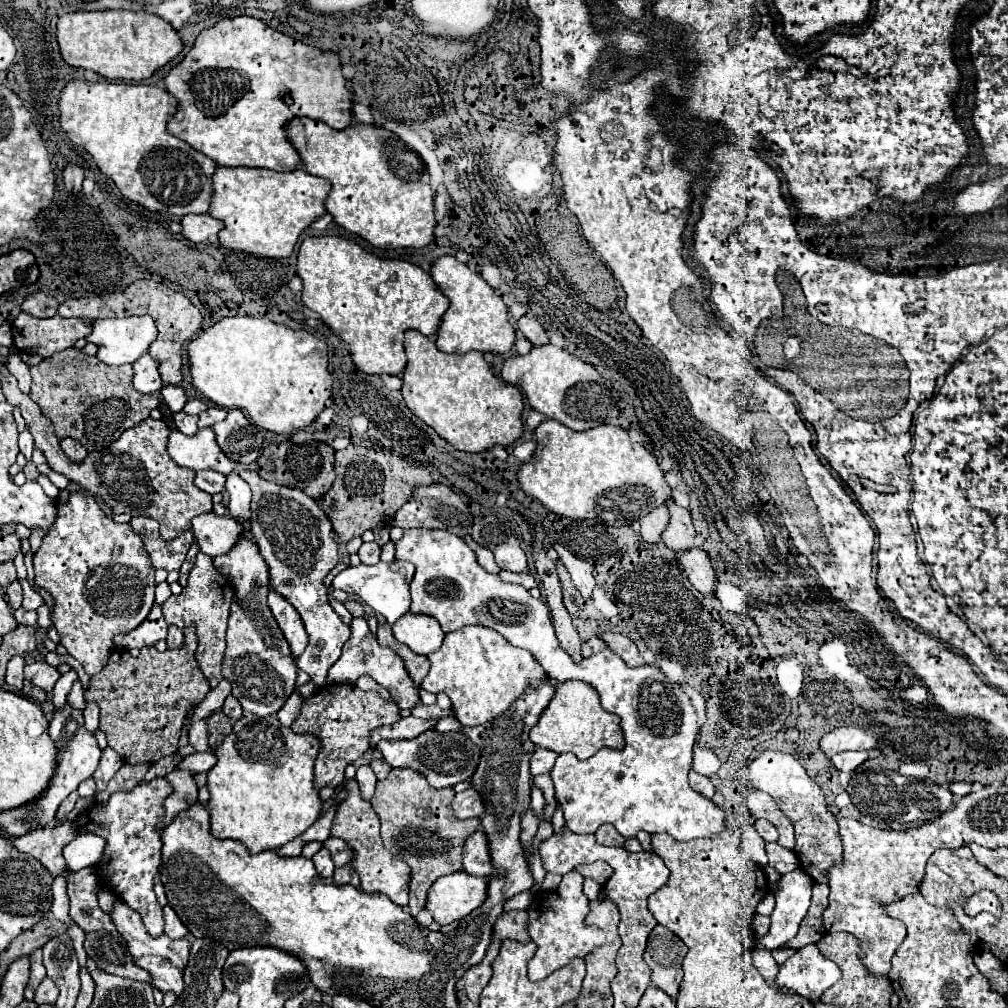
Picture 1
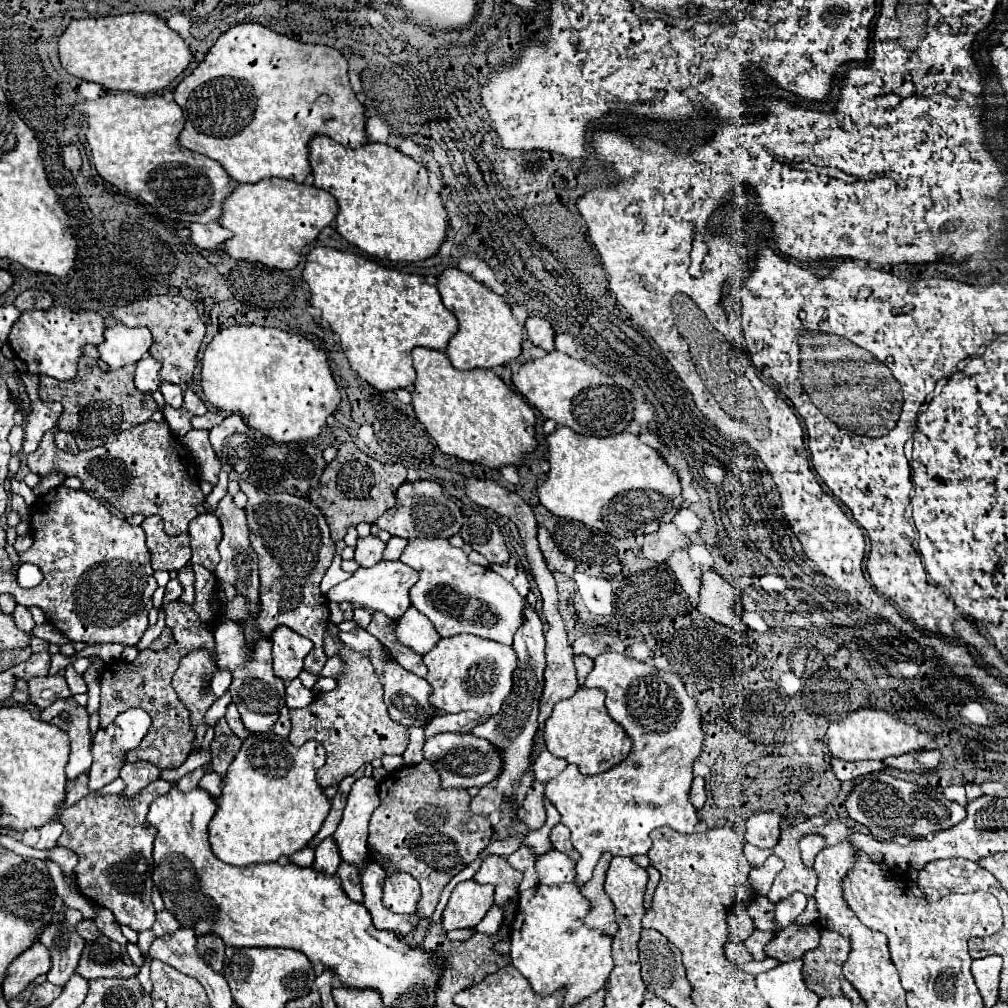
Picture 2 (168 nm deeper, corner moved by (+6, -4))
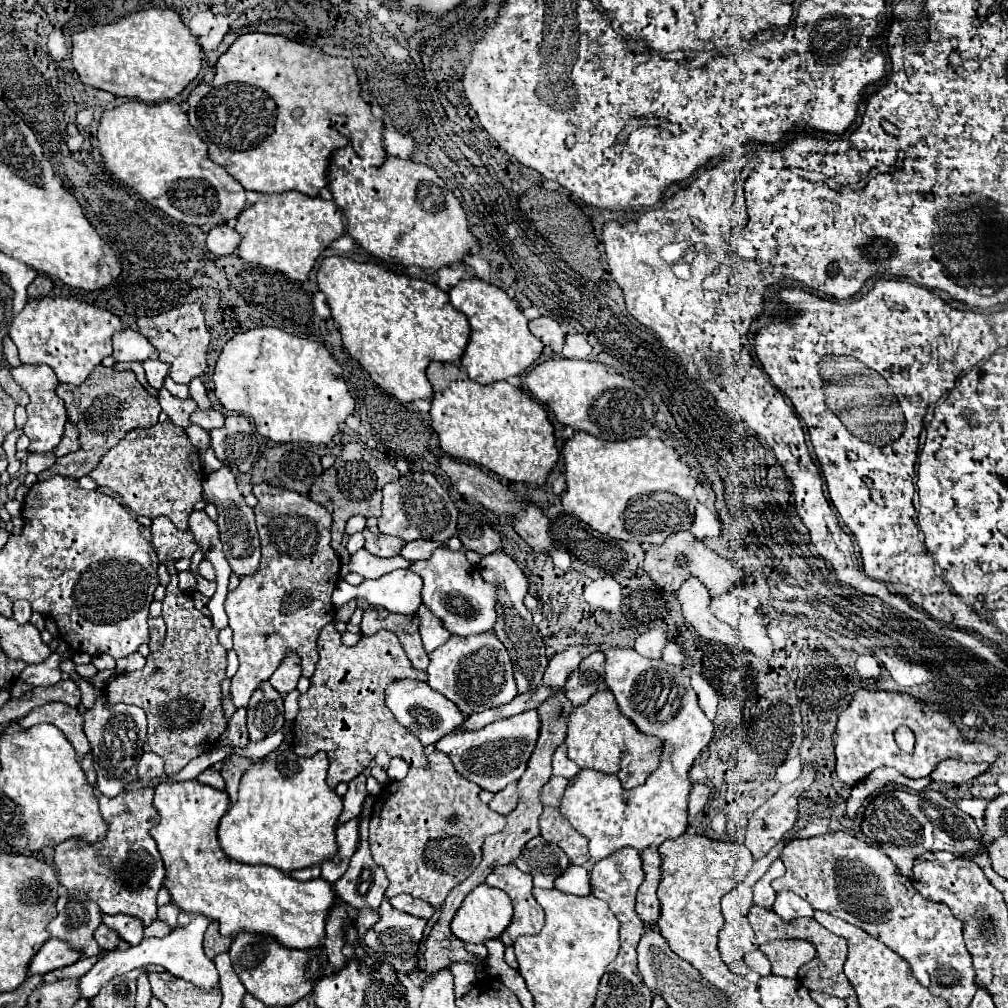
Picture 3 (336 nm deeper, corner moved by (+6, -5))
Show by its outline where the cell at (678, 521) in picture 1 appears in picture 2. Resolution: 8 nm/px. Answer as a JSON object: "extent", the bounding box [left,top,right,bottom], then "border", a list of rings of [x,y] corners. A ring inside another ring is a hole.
{"extent":[667,549,701,607],"border":[[[677,549],[675,553],[671,553],[671,557],[667,559],[667,565],[677,575],[677,581],[689,595],[693,607],[697,607],[697,595],[701,587],[701,565],[691,561],[685,549]]]}

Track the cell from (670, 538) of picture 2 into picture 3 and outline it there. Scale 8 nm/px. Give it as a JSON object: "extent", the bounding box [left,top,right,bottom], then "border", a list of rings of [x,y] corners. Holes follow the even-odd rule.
{"extent":[643,530,745,598],"border":[[[681,530],[671,534],[665,544],[661,546],[651,546],[645,554],[645,564],[643,564],[645,572],[651,576],[651,580],[667,594],[675,594],[679,590],[679,586],[689,578],[689,576],[697,576],[697,580],[701,584],[707,586],[711,598],[731,592],[733,588],[741,588],[745,582],[745,572],[741,568],[731,566],[729,560],[725,560],[723,556],[719,556],[717,552],[709,550],[701,540],[697,540],[691,532]]]}

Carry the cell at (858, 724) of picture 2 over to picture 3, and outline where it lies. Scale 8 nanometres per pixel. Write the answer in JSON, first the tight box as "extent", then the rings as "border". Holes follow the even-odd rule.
{"extent":[835,688,999,788],"border":[[[859,688],[853,694],[853,700],[849,702],[847,710],[837,720],[835,754],[837,776],[851,788],[865,780],[879,766],[891,766],[899,770],[903,776],[917,780],[929,776],[937,768],[937,764],[947,758],[957,758],[963,762],[995,762],[999,758],[999,750],[995,750],[993,746],[961,738],[959,728],[953,724],[947,710],[939,704],[925,704],[901,692],[865,688]],[[899,726],[909,726],[917,736],[917,744],[911,754],[903,752],[895,744],[893,734]]]}

